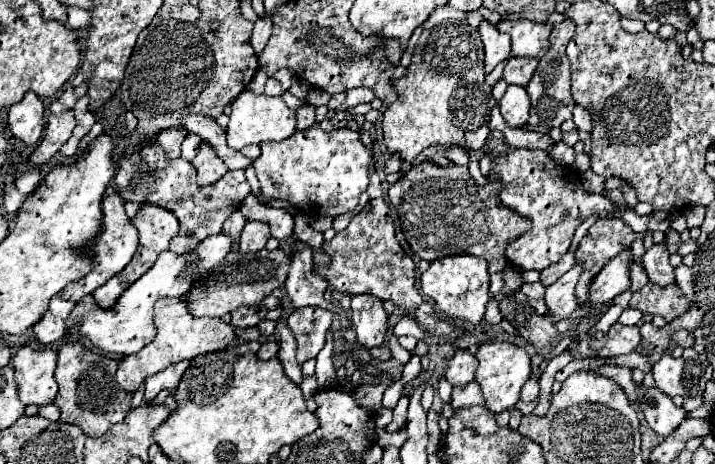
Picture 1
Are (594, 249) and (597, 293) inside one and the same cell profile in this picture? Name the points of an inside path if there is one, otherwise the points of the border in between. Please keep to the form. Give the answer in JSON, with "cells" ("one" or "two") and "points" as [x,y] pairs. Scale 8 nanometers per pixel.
{"cells":"two","points":[[587,301],[589,284],[601,271],[601,268],[608,261],[616,257],[616,255],[630,249]]}

